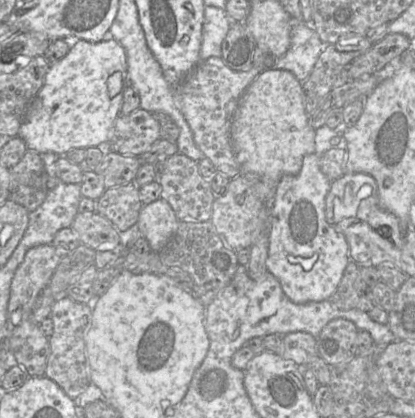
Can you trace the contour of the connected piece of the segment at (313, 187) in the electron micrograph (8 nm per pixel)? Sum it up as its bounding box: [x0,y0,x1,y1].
[267,153,351,304]

